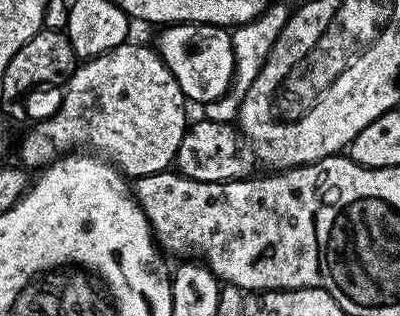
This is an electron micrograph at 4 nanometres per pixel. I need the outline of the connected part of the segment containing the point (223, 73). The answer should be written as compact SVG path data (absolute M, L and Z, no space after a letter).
M178 23L167 25L155 42L155 48L161 54L163 63L175 75L175 83L190 102L214 101L222 97L233 81L235 57L231 51L230 30L220 25L194 25Z

